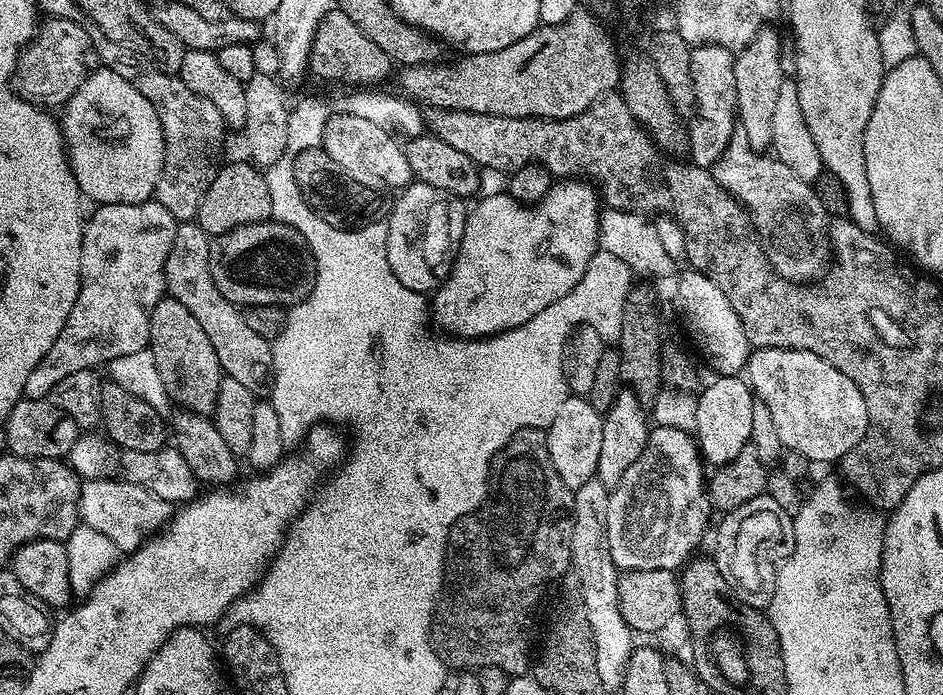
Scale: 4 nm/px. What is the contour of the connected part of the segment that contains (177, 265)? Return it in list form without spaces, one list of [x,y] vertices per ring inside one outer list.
[[[195,222],[177,223],[174,234],[174,246],[170,246],[170,254],[164,267],[164,287],[167,295],[173,296],[190,314],[194,314],[198,326],[206,338],[210,338],[210,346],[214,346],[214,354],[218,354],[218,362],[223,375],[242,382],[242,386],[256,390],[260,383],[269,379],[272,371],[272,346],[269,340],[261,338],[255,330],[246,327],[244,313],[235,304],[231,304],[214,286],[214,278],[210,274],[210,237]]]

